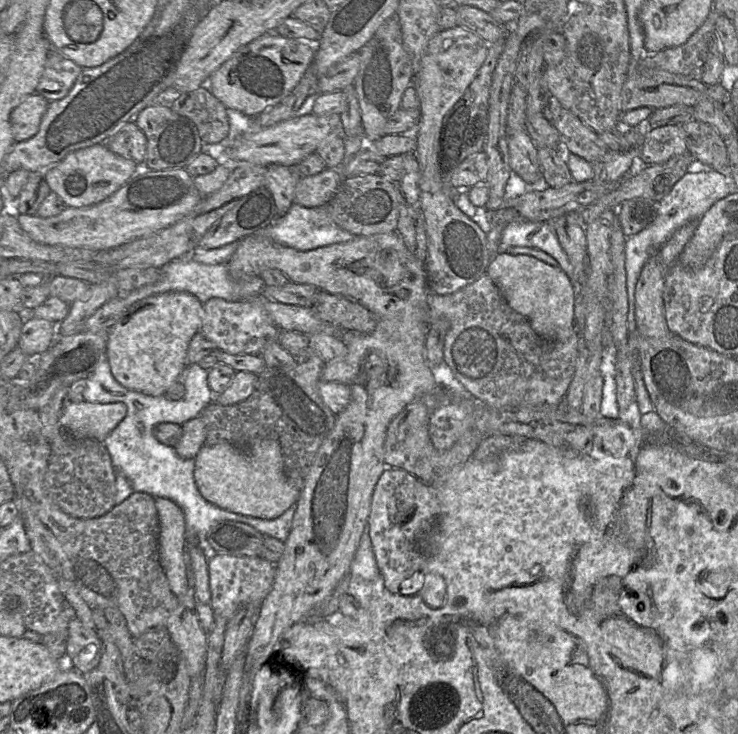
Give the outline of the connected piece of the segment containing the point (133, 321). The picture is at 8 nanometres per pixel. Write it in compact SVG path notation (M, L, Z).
M164 292L133 303L109 330L106 354L113 377L125 388L161 396L187 367L187 351L202 324L202 303L188 292Z

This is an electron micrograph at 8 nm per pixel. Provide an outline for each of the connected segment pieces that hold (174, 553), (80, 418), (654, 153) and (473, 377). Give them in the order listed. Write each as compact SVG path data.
M156 497L158 512L159 560L174 595L184 597L190 588L187 582L184 551L186 547L185 517L182 509L172 500Z
M70 402L60 416L59 424L74 438L90 438L104 442L125 415L126 406L121 402Z
M666 124L651 127L644 138L640 159L646 165L665 162L687 152L681 124Z
M487 273L452 294L437 295L430 291L427 303L430 324L440 318L446 318L450 322L444 343L444 362L450 367L454 376L477 399L495 409L557 405L565 399L575 374L578 358L575 323L573 335L565 342L552 342L541 338L532 329L528 320L508 305Z

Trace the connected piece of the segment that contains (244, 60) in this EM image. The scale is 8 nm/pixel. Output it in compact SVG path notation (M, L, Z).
M265 33L236 51L212 74L211 92L227 109L256 117L279 104L314 63L316 48L309 42Z

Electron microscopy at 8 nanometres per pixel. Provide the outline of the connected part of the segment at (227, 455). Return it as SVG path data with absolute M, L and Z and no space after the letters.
M264 439L248 449L241 450L227 442L213 446L203 445L195 457L194 479L205 500L233 513L261 519L274 519L292 505L296 505L301 490L296 488L284 472L280 444L273 439Z

